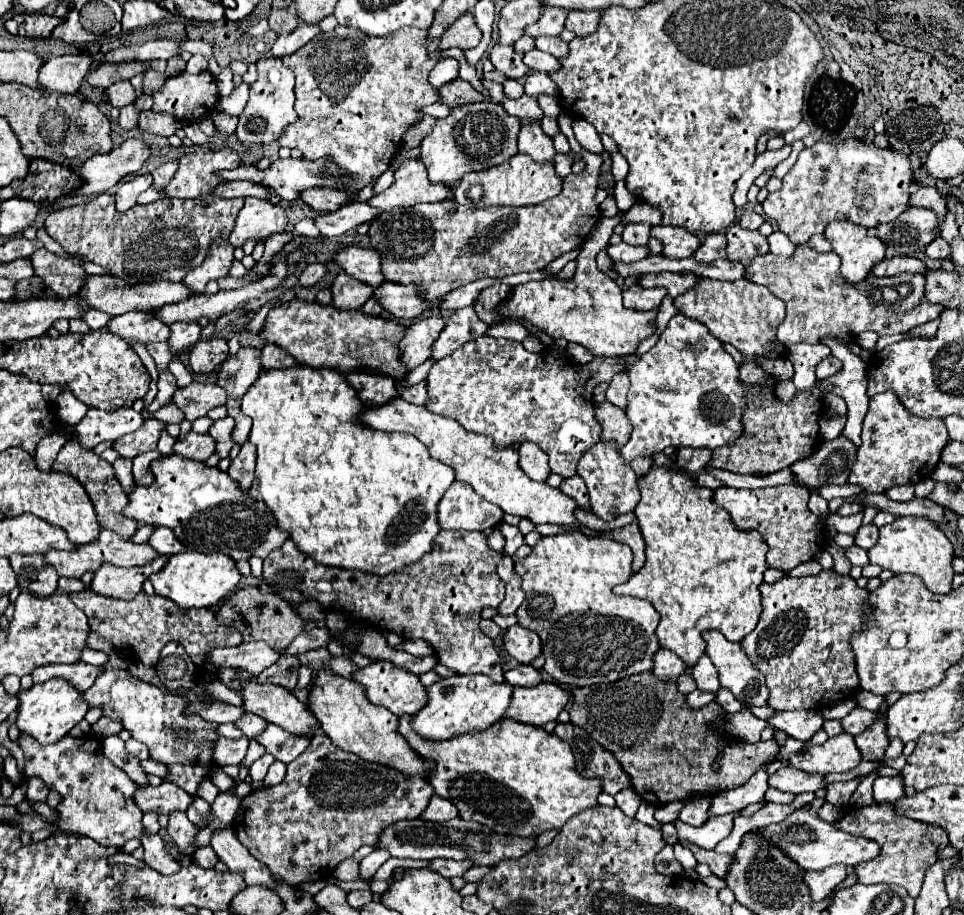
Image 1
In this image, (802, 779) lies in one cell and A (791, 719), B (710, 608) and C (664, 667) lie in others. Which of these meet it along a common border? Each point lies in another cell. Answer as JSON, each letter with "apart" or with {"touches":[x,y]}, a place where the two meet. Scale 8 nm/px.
{"A":"apart","B":"apart","C":"apart"}

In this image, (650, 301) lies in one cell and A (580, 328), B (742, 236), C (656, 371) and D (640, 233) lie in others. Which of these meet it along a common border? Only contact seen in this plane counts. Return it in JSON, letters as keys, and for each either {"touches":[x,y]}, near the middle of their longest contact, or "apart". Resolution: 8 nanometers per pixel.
{"A":{"touches":[633,309]},"B":"apart","C":"apart","D":"apart"}

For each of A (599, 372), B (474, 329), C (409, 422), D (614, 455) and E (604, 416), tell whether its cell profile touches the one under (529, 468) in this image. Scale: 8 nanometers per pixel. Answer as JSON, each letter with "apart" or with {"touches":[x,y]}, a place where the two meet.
{"A":{"touches":[541,450]},"B":"apart","C":{"touches":[525,472]},"D":"apart","E":"apart"}

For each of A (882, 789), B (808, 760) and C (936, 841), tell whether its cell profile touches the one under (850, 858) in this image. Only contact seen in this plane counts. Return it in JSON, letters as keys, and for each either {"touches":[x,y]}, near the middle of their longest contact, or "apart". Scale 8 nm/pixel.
{"A":"apart","B":"apart","C":{"touches":[862,836]}}

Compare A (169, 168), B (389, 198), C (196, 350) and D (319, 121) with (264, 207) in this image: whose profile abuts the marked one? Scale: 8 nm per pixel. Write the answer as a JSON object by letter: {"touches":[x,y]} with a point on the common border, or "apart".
{"A":"apart","B":"apart","C":"apart","D":"apart"}

